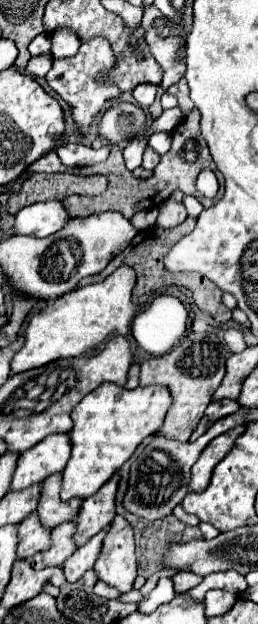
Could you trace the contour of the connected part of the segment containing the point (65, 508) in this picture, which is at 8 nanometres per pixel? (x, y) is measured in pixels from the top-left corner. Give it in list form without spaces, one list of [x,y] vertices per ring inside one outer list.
[[[56,472],[44,480],[44,488],[42,488],[42,496],[40,496],[40,504],[38,504],[36,512],[40,514],[42,524],[48,528],[56,528],[62,522],[74,520],[80,512],[82,502],[84,502],[80,498],[72,498],[68,502],[62,502],[58,498],[60,488],[62,488],[62,472]]]

